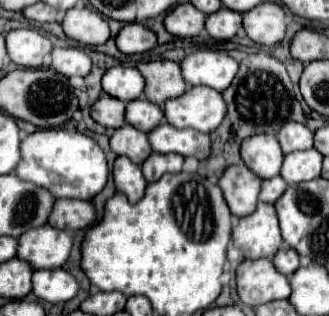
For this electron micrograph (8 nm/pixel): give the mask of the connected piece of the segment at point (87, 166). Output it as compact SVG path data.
M36 130L20 142L22 160L16 166L16 176L36 186L54 192L54 198L92 200L108 180L108 164L102 148L80 132L68 130Z

